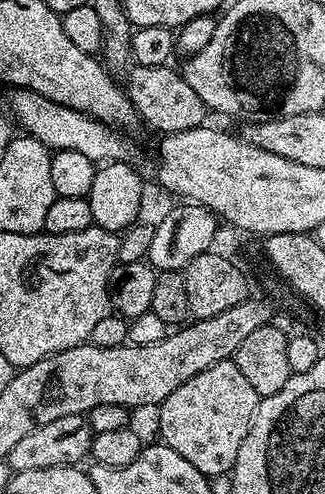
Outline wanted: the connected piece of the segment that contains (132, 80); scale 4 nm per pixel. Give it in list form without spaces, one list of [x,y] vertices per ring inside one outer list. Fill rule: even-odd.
[[[134,65],[129,68],[126,81],[124,80],[124,90],[130,96],[130,103],[138,112],[141,122],[147,123],[154,131],[162,131],[163,136],[172,133],[180,133],[184,129],[201,127],[207,122],[208,109],[204,101],[200,101],[200,96],[196,94],[196,89],[188,85],[188,81],[182,76],[181,70],[167,65],[144,65],[143,67]]]

